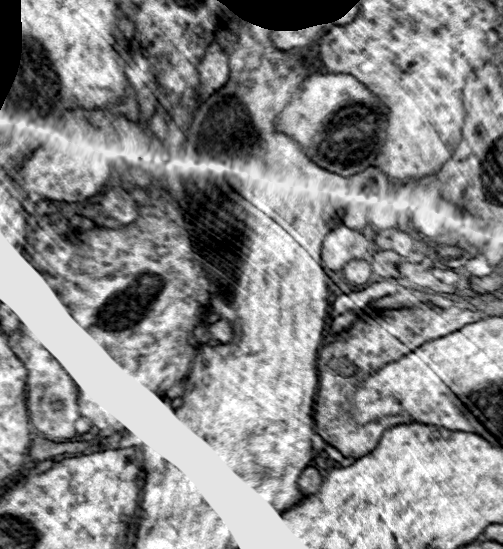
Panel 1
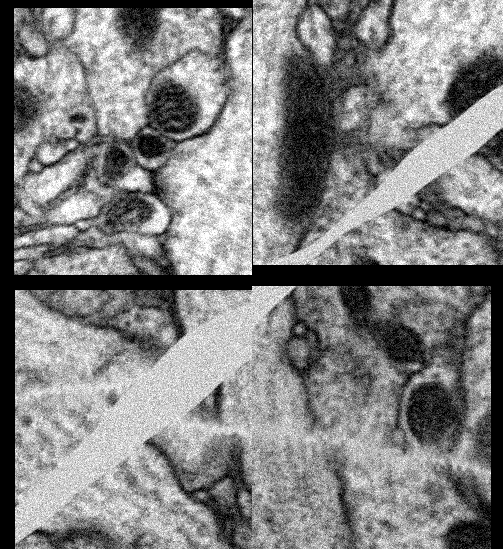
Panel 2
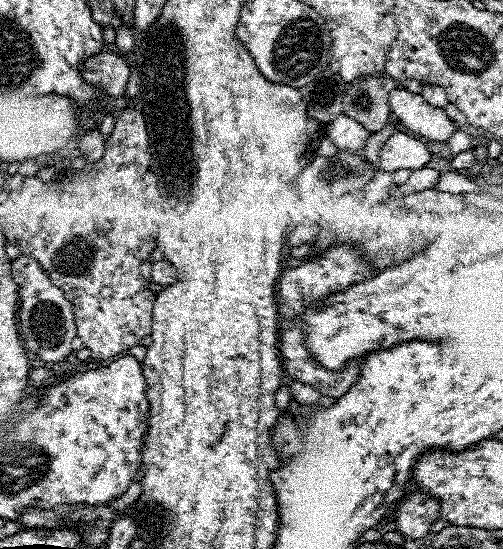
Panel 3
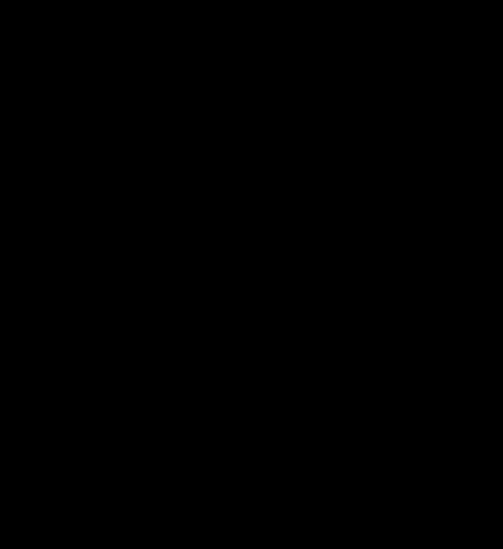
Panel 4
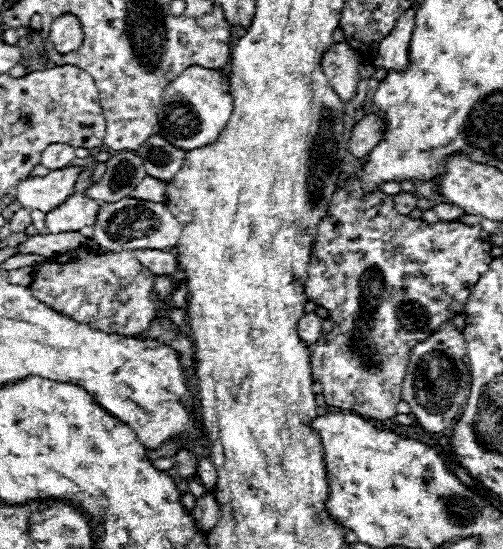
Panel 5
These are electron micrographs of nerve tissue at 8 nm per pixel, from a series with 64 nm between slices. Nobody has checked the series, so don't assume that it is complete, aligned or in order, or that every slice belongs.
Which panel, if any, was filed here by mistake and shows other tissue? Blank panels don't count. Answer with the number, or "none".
none

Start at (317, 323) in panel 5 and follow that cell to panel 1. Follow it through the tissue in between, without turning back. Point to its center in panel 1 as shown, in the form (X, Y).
(222, 331)

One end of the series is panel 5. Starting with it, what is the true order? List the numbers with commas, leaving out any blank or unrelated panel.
5, 2, 3, 1

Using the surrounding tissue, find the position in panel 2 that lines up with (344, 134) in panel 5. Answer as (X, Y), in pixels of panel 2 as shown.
(325, 109)

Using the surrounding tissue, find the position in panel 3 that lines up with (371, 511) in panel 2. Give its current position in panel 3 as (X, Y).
(124, 423)

